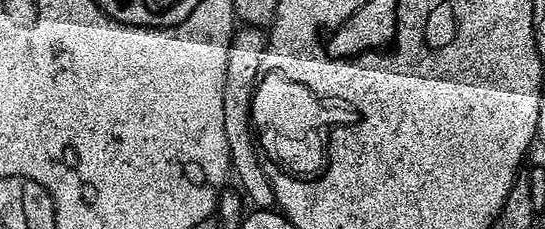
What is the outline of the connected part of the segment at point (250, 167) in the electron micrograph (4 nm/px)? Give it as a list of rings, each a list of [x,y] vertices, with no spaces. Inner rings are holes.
[[[248,25],[243,29],[245,31],[237,30],[232,36],[231,43],[228,44],[224,92],[222,93],[222,117],[226,129],[231,170],[234,175],[236,171],[237,177],[240,178],[245,191],[243,194],[246,199],[246,194],[248,194],[249,201],[253,203],[251,206],[256,209],[268,209],[274,203],[272,184],[268,174],[264,172],[264,163],[258,154],[257,144],[254,142],[252,126],[252,93],[256,90],[256,84],[266,63],[266,35],[259,27]]]

